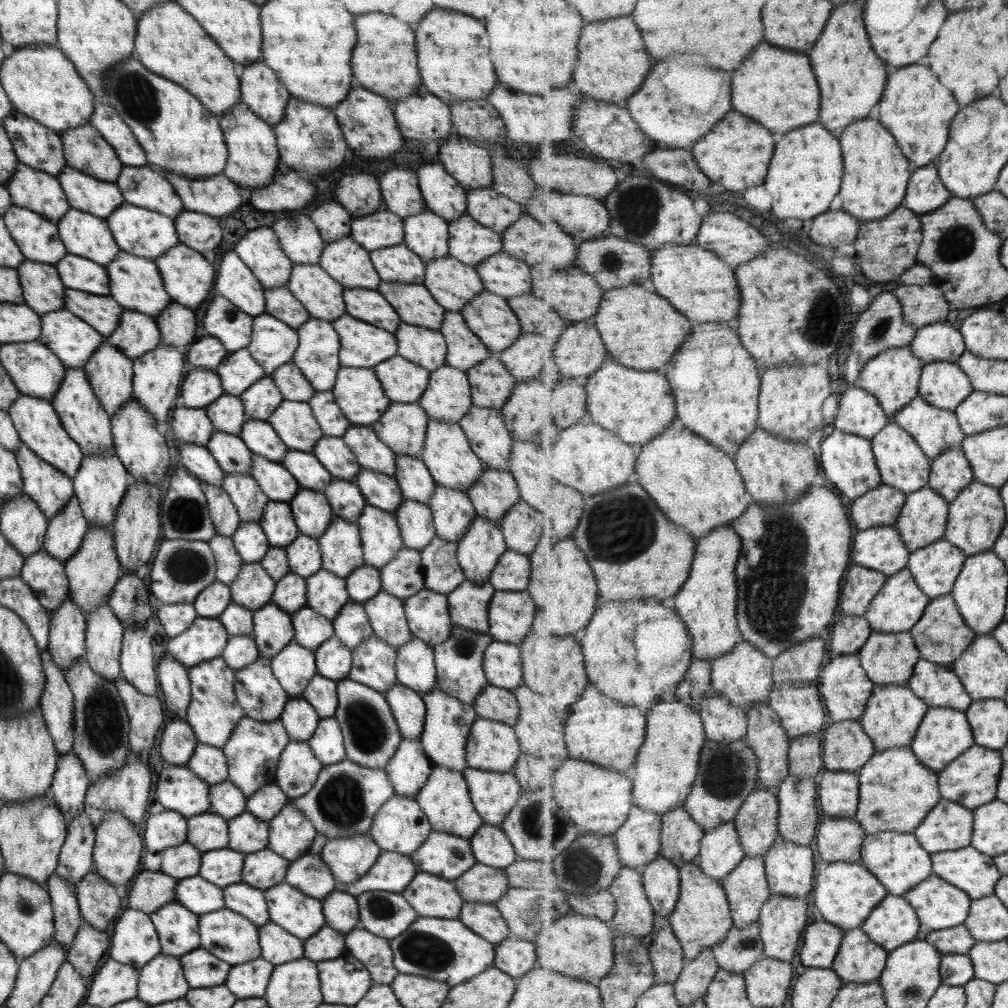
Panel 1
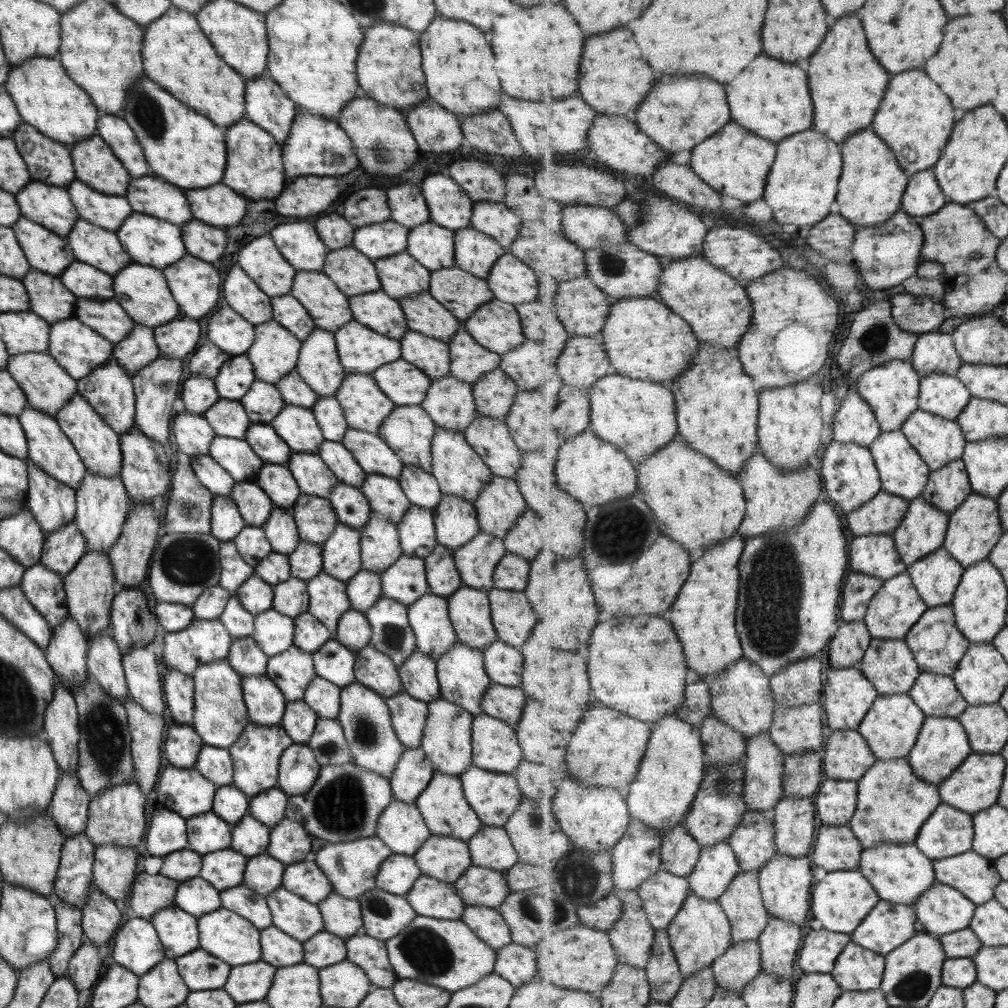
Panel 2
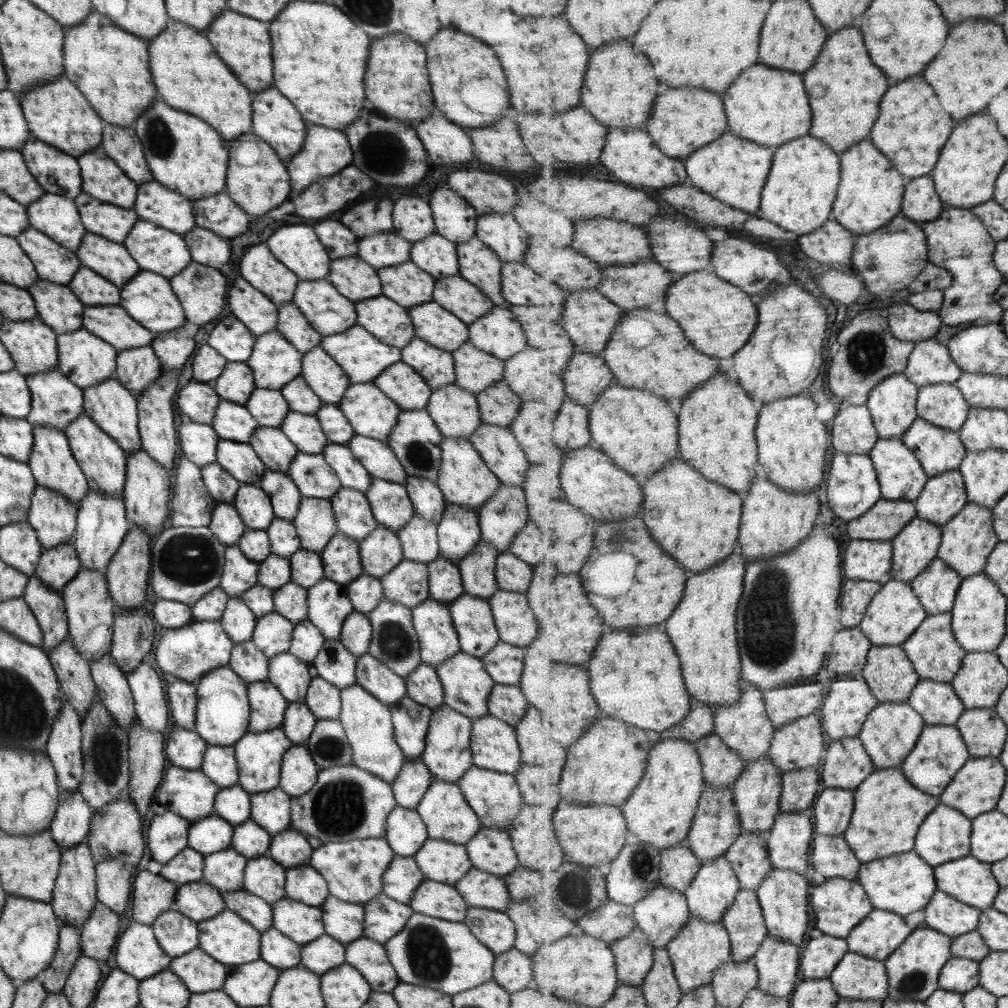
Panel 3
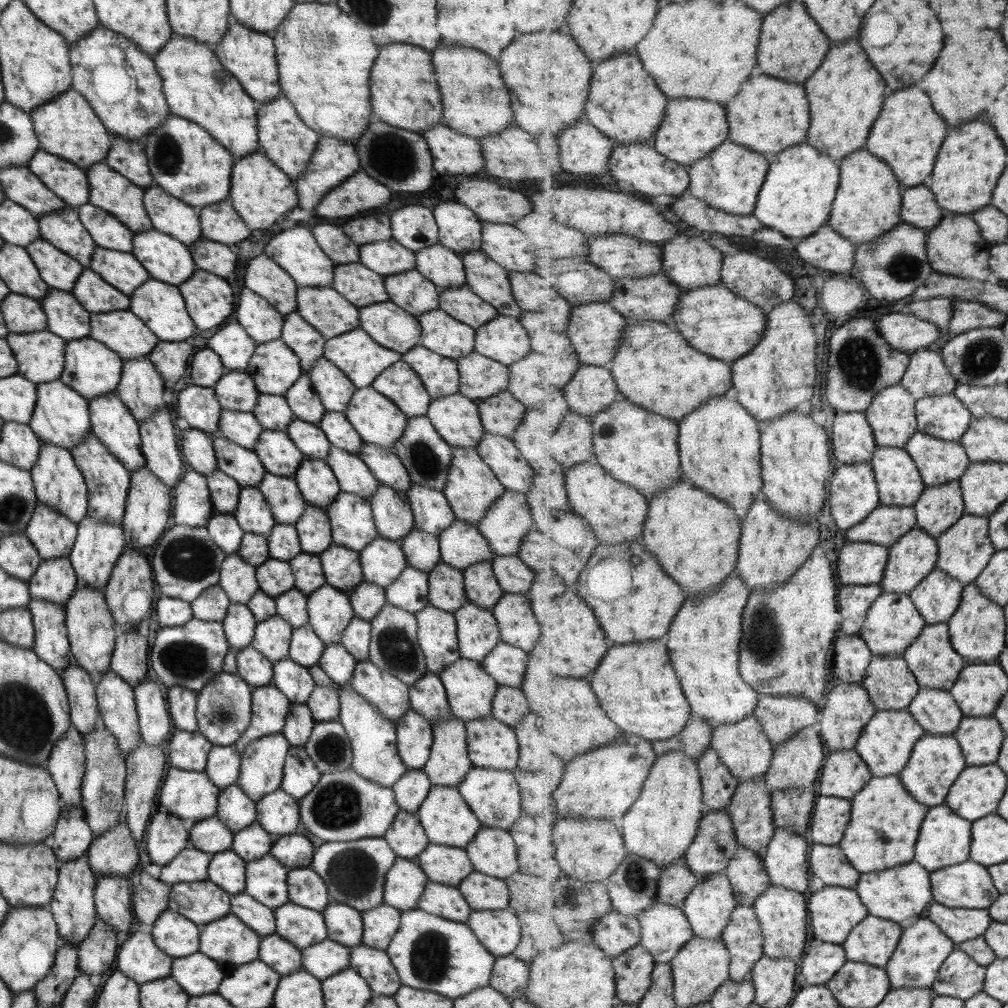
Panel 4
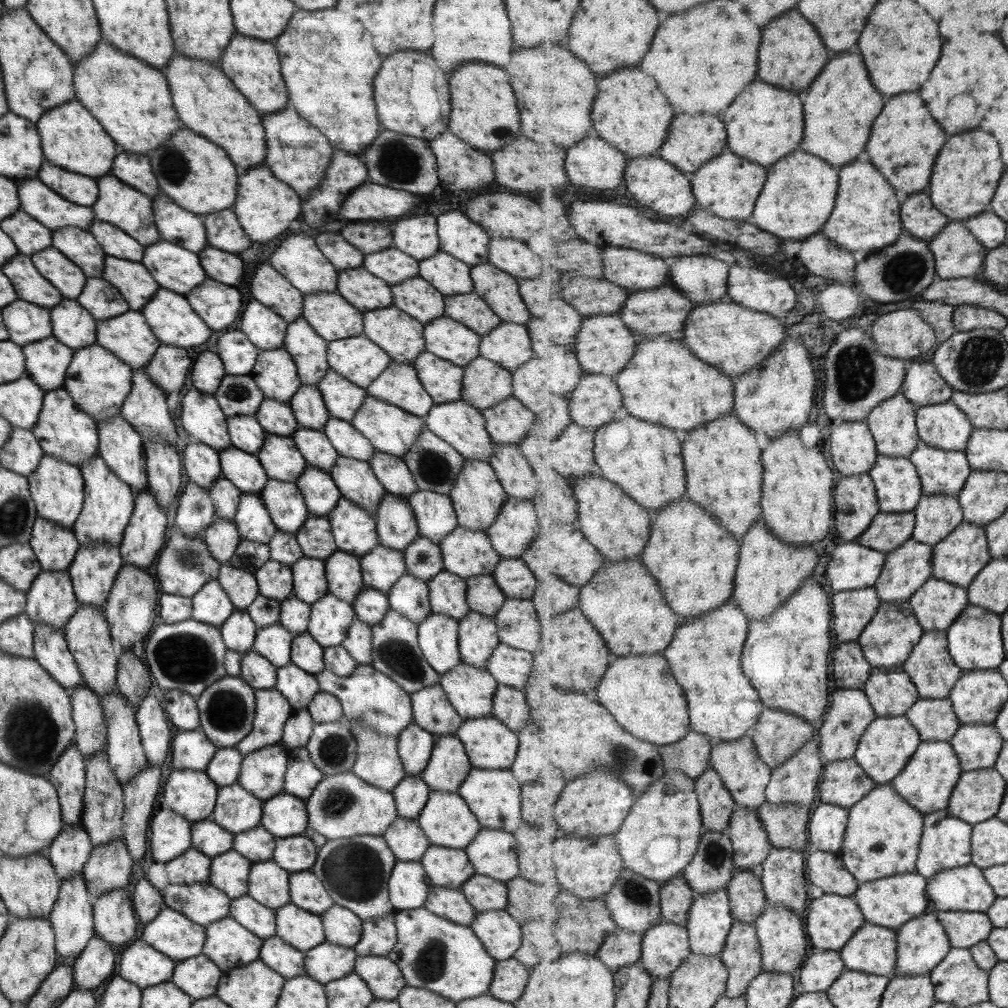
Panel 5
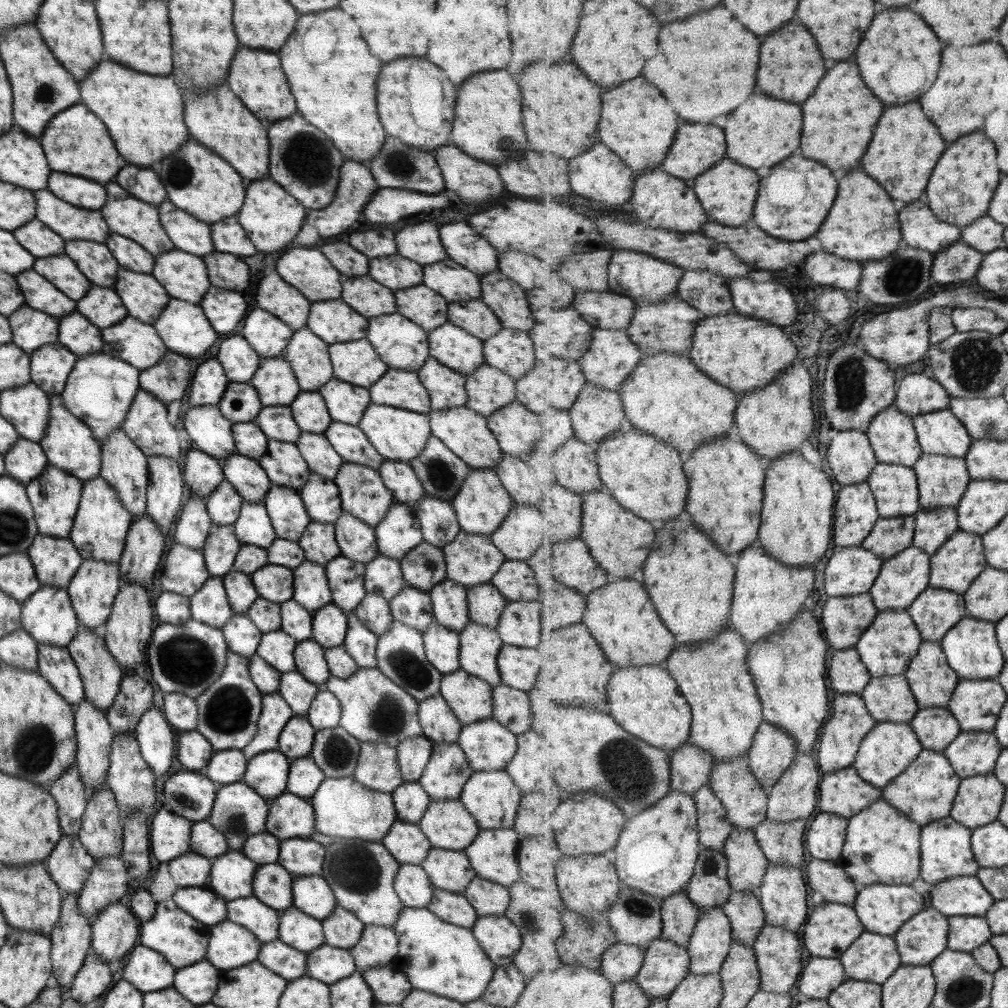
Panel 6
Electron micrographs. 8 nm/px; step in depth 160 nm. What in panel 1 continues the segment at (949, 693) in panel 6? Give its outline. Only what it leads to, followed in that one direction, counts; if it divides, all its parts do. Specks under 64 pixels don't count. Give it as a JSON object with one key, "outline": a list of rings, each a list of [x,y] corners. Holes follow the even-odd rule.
{"outline":[[[953,593],[943,594],[933,598],[925,609],[924,616],[910,630],[916,639],[917,648],[923,659],[929,662],[939,662],[953,670],[954,662],[973,644],[978,634],[968,625],[957,606]]]}

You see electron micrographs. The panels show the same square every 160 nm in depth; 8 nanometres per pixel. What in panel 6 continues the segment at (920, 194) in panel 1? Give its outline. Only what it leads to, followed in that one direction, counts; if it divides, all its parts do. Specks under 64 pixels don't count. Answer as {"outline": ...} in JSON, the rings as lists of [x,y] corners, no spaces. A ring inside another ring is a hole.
{"outline":[[[913,202],[900,214],[903,242],[936,254],[961,240],[962,229],[942,219],[925,202]]]}

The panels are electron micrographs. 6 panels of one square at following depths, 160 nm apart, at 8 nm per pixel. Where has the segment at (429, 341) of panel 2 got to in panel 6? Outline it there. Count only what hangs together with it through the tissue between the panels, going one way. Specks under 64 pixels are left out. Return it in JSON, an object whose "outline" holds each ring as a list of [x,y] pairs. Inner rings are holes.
{"outline":[[[431,356],[416,374],[428,394],[430,410],[445,410],[466,403],[465,377],[442,366]]]}

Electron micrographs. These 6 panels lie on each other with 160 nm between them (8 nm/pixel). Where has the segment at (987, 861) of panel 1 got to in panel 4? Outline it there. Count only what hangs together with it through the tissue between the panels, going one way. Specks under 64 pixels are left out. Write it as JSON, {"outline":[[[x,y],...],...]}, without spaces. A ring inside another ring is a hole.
{"outline":[[[969,859],[931,873],[933,900],[947,907],[989,909],[1000,897],[988,867]]]}

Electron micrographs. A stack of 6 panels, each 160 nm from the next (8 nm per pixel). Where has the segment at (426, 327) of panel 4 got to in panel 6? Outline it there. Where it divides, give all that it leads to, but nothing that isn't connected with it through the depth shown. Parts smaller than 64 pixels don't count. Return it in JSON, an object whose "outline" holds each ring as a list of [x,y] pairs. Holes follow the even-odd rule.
{"outline":[[[447,322],[426,335],[428,356],[463,377],[484,364],[482,341],[460,327]]]}

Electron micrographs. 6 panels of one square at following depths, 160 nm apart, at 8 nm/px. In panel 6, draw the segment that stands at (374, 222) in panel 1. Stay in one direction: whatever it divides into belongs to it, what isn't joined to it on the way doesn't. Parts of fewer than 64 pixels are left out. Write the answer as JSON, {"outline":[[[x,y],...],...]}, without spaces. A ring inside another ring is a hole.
{"outline":[[[393,254],[389,258],[371,258],[369,260],[369,276],[386,286],[389,290],[403,290],[422,284],[422,266]]]}

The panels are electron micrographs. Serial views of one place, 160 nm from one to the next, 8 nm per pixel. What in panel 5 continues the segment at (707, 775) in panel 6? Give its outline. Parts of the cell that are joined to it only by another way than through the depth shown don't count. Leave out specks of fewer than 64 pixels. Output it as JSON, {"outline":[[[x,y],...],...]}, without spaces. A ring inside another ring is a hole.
{"outline":[[[692,728],[679,742],[658,746],[666,770],[682,770],[685,775],[699,779],[710,767],[714,745],[710,736]]]}

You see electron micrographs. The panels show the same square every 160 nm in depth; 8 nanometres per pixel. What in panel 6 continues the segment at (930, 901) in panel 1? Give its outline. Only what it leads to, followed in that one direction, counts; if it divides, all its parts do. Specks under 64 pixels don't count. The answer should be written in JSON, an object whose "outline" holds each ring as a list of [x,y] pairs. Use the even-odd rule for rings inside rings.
{"outline":[[[951,916],[949,920],[948,948],[971,953],[990,942],[994,935],[985,917]]]}

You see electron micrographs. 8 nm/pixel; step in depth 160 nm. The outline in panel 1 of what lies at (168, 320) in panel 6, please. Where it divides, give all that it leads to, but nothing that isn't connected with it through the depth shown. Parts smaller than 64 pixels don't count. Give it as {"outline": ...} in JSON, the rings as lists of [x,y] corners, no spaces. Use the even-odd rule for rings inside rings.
{"outline":[[[119,251],[118,255],[105,266],[111,299],[123,310],[136,311],[151,318],[157,317],[171,302],[165,293],[156,264],[148,258],[139,258]]]}

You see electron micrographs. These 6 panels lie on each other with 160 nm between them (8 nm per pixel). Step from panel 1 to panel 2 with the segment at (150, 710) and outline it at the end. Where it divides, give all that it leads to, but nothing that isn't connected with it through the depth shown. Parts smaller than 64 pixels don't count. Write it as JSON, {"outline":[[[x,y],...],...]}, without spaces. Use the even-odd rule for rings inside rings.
{"outline":[[[129,696],[122,705],[126,710],[126,723],[130,732],[133,782],[137,783],[137,787],[146,797],[159,778],[159,746],[163,719],[161,716],[145,712]]]}

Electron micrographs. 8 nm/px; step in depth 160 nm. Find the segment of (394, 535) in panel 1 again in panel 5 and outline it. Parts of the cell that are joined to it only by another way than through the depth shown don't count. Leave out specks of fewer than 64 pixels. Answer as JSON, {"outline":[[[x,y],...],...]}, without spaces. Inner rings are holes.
{"outline":[[[377,545],[358,557],[364,587],[386,594],[404,573],[404,556],[398,550]]]}

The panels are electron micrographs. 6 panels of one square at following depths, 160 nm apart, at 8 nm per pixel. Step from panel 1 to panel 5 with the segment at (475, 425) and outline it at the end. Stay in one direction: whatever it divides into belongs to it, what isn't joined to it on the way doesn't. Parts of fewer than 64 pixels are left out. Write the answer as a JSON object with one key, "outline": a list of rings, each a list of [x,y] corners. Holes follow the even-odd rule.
{"outline":[[[493,444],[488,463],[493,469],[497,482],[508,497],[531,501],[537,490],[537,479],[515,445]]]}

